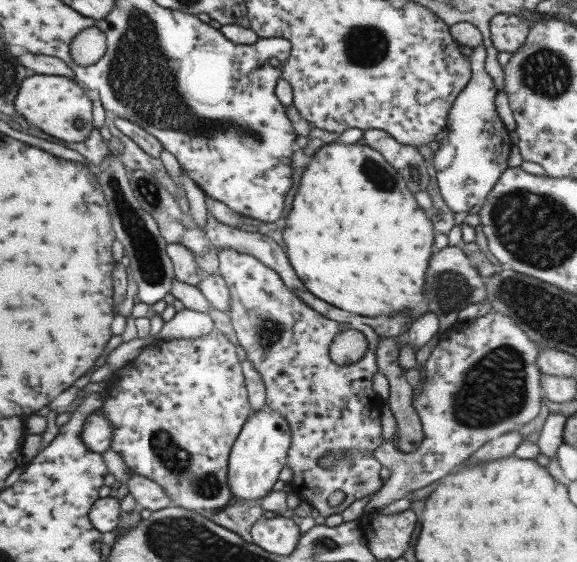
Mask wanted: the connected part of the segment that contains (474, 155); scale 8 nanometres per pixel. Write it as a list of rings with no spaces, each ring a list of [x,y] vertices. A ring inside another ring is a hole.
[[[479,45],[473,48],[472,54],[468,57],[471,69],[470,81],[468,81],[466,88],[460,91],[456,101],[452,103],[452,109],[448,113],[448,123],[446,123],[448,134],[442,138],[439,149],[434,153],[437,185],[442,200],[454,213],[468,212],[475,205],[485,203],[490,191],[494,188],[502,173],[508,168],[507,162],[510,157],[510,149],[513,146],[509,131],[504,126],[494,103],[497,87],[485,68],[486,53],[485,47]]]

